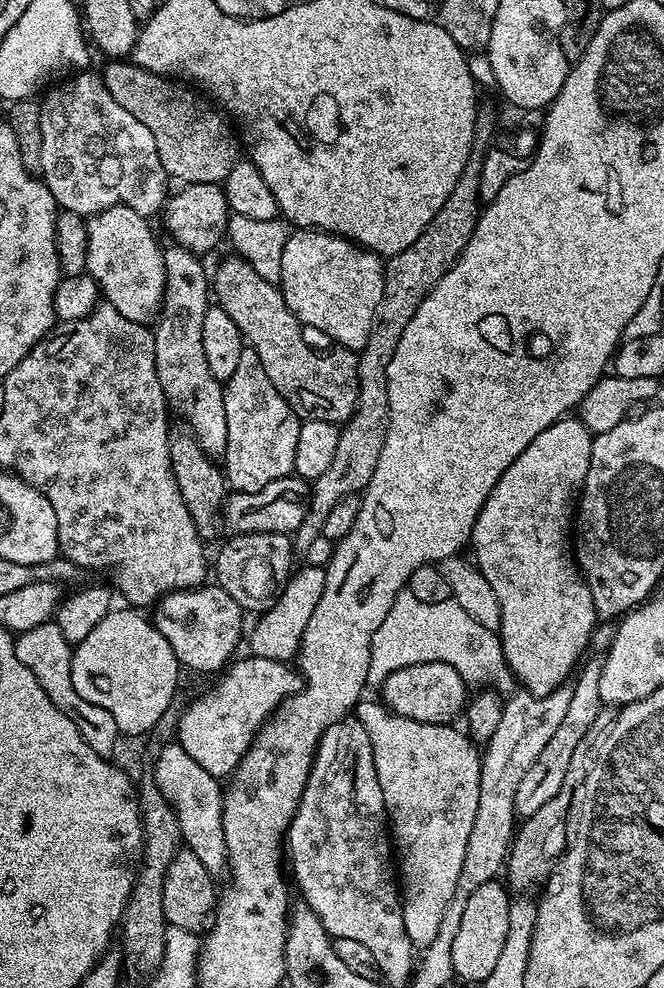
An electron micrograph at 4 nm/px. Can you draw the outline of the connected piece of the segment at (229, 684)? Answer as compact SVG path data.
M245 656L245 660L233 659L219 677L221 680L178 716L175 731L178 743L202 770L217 778L231 777L260 727L286 696L295 696L302 687L302 677L291 663Z

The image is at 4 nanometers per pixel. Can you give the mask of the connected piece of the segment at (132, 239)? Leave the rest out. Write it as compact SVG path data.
M119 204L110 210L102 210L88 220L88 245L85 252L87 275L96 279L103 299L122 318L148 326L159 317L164 304L166 266L164 248L156 241L149 221L142 214Z

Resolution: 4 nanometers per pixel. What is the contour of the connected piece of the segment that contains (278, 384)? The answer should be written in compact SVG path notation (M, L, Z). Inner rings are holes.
M229 254L224 261L213 271L210 276L210 292L215 303L226 314L230 314L230 319L234 321L234 326L244 335L244 342L247 347L254 349L258 358L262 362L262 370L266 370L266 378L278 390L278 394L285 402L292 407L294 414L299 416L301 421L317 420L318 422L330 422L337 426L342 426L354 414L356 403L358 402L358 362L359 355L351 348L339 346L329 347L329 352L319 352L316 348L308 345L305 329L300 323L300 319L286 306L286 298L280 293L279 287L254 270L250 262L246 262L243 257Z

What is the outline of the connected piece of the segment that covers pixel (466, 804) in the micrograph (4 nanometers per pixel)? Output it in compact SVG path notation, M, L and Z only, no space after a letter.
M361 699L354 709L354 719L366 726L366 734L370 734L370 746L374 750L374 770L378 770L378 786L382 786L382 798L386 809L386 819L390 825L390 836L394 841L394 852L398 857L398 887L402 893L402 922L406 922L406 934L410 938L413 949L423 950L434 942L434 934L438 934L438 922L442 922L442 914L458 886L458 874L462 874L462 862L466 859L466 841L470 838L470 830L474 826L474 814L478 811L478 782L480 781L481 749L477 747L471 736L460 732L452 724L427 724L414 722L410 718L402 718L385 708L379 699Z

